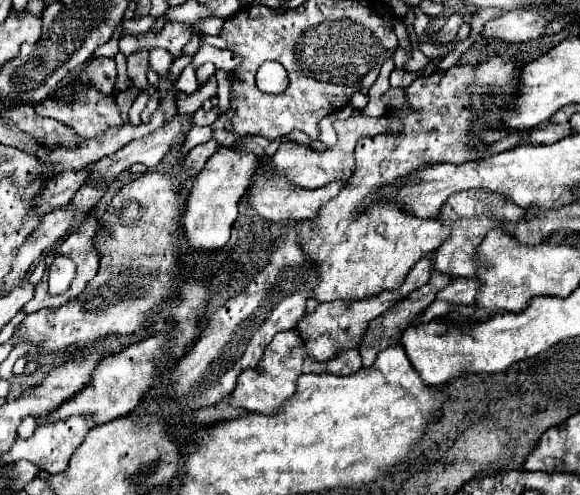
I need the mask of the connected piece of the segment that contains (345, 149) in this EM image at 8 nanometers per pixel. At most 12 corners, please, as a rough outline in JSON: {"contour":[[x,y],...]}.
{"contour":[[389,116],[335,121],[337,143],[317,151],[281,143],[267,171],[303,189],[349,179],[361,135],[389,130]]}

